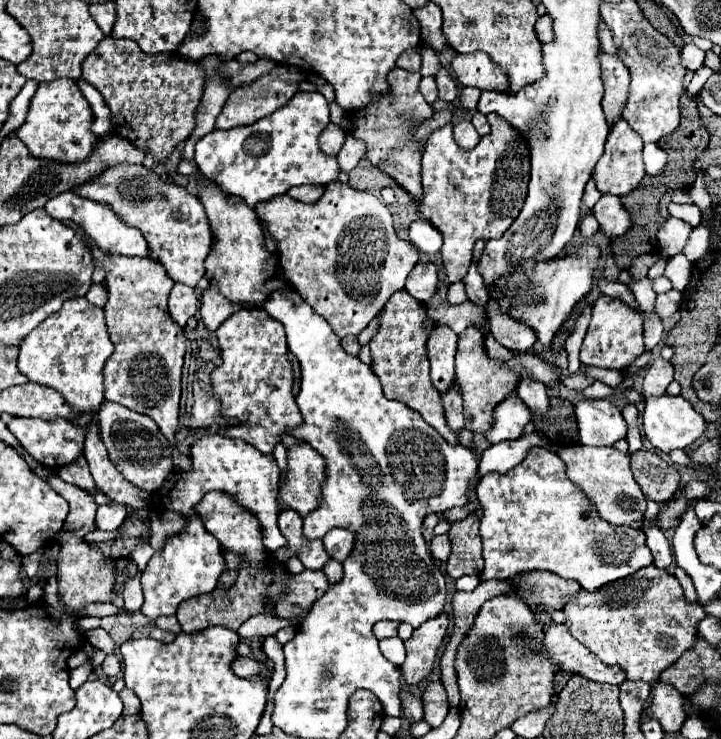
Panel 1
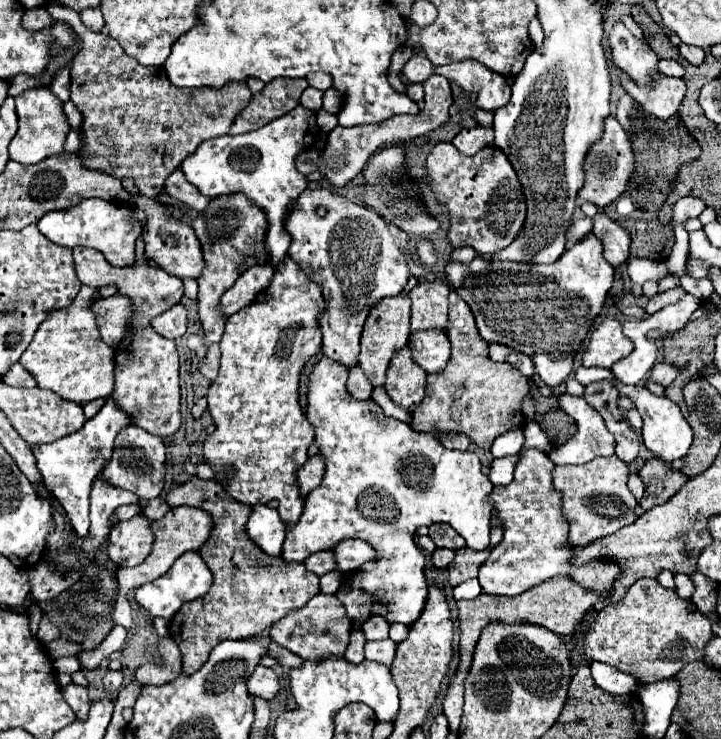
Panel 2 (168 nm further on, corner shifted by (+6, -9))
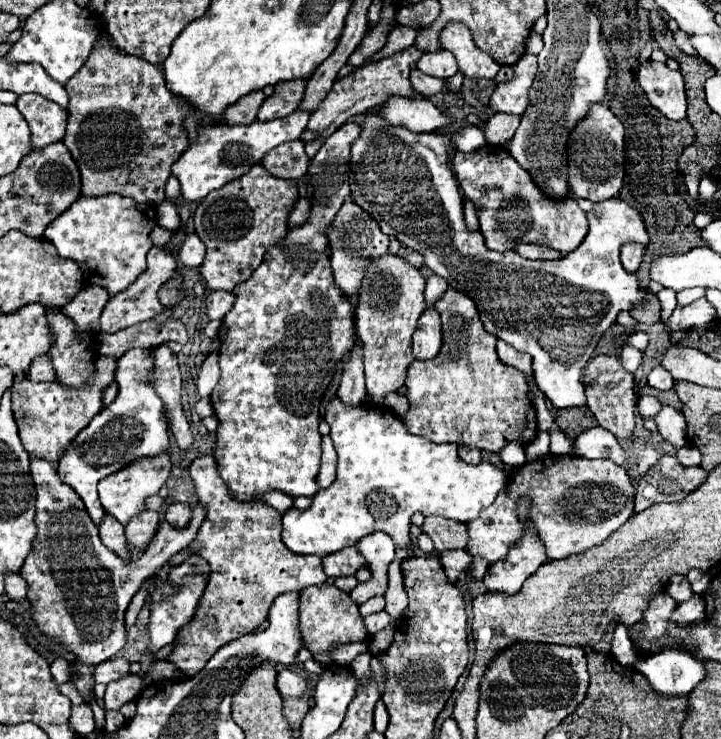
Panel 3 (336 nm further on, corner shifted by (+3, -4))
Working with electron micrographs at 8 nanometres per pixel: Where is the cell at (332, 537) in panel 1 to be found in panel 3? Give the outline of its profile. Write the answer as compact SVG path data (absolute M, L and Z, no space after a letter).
M377 531L377 533L371 533L369 537L363 537L357 543L357 549L361 549L361 555L369 561L369 569L373 573L373 579L369 579L367 583L359 583L351 591L351 599L357 605L361 605L369 597L385 595L385 591L387 591L387 567L395 557L395 543L387 533Z

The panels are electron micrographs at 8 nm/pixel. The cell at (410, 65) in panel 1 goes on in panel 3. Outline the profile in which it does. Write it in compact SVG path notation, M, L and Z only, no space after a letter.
M449 51L425 53L425 57L417 61L417 69L437 79L449 79L457 73L457 61Z

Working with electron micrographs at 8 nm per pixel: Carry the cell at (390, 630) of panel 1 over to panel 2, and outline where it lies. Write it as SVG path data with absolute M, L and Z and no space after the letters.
M372 618L370 622L366 622L366 626L362 626L362 632L366 636L366 640L384 640L388 638L388 626L384 618Z

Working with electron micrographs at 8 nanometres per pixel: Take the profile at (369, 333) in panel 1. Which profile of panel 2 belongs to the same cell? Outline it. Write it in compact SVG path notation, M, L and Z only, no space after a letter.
M394 296L394 298L384 298L374 306L370 312L370 318L366 320L366 326L362 330L362 340L360 340L360 358L358 364L364 370L366 378L370 380L372 386L382 386L386 376L386 366L396 350L406 346L410 340L410 298L408 296Z

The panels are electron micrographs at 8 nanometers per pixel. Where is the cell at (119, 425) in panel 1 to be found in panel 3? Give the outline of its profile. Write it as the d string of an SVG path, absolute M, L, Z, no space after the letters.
M169 455L143 457L141 461L133 461L133 465L127 465L125 469L101 479L99 481L99 499L109 515L113 515L119 523L127 525L135 515L145 511L145 499L159 493L159 489L167 481L169 473L171 473Z

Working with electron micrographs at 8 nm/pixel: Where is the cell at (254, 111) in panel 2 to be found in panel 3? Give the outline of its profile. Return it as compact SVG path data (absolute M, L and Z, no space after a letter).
M287 81L279 83L275 87L275 93L265 99L265 103L259 109L257 119L269 121L269 119L281 119L291 115L297 109L297 101L301 101L301 93L305 89L305 81Z

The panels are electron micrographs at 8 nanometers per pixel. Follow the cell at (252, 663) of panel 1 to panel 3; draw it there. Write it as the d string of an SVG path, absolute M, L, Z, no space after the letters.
M283 669L277 677L277 689L283 697L301 697L307 691L307 681L301 675Z

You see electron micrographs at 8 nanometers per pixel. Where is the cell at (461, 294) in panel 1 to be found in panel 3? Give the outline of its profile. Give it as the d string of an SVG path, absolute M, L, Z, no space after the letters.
M449 287L447 293L443 293L443 297L435 303L435 307L425 309L425 313L419 317L417 329L413 333L413 355L415 355L415 359L423 359L423 361L413 361L407 371L405 387L407 387L409 411L401 419L407 427L407 431L413 435L429 437L435 443L467 445L467 447L485 449L491 453L499 453L509 441L515 441L519 445L531 443L537 437L537 421L535 421L535 407L529 401L527 379L515 367L503 365L499 361L499 357L495 353L497 337L487 333L485 327L481 325L479 311L477 311L473 299L469 299L465 293Z

